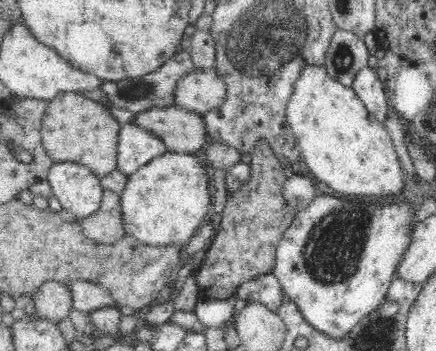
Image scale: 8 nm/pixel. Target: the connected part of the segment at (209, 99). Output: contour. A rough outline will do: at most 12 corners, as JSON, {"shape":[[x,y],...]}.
{"shape":[[214,66],[178,83],[175,105],[206,115],[228,99]]}

